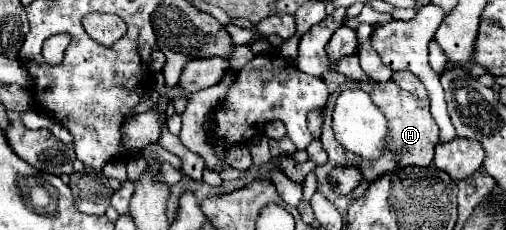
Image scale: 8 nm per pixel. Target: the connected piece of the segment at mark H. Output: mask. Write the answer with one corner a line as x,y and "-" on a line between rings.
388,80
384,84
376,84
376,92
372,94
370,90
370,96
374,98
374,104
380,108
380,110
386,110
386,118
388,118
388,126
390,126
390,144
388,144
388,150
384,152
382,158
378,160
364,160
348,150
344,150
344,146
340,146
336,140
334,140
334,134
332,134
332,118
330,118
330,110
326,108
324,110
324,120
322,120
322,134
320,134
320,142
328,154
328,162
324,166
316,166
316,176
318,176
318,192
324,194
328,198
328,192
332,190
330,186
330,172
336,168
336,166
354,166
362,172
362,182
360,186
354,190
354,198
358,198
358,194
364,194
364,190
370,186
370,182
374,182
380,174
386,174
386,172
392,172
392,170
398,170
398,168
404,168
404,166
428,166
432,162
432,156
434,156
434,146
438,142
438,126
434,122
434,118
430,116
428,112
428,98
420,100
418,96
402,90
394,80

